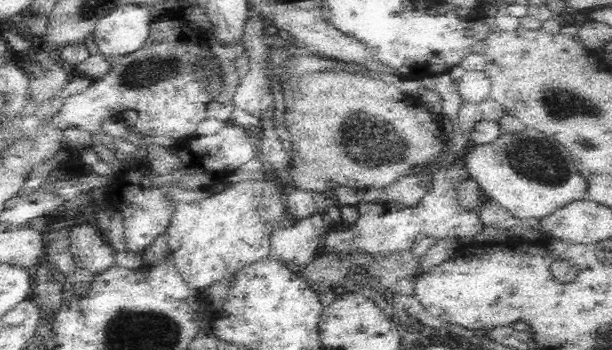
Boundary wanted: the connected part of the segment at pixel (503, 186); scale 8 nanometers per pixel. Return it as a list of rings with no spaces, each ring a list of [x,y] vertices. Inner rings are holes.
[[[523,128],[516,132],[500,133],[493,141],[484,144],[469,144],[460,154],[470,179],[479,185],[483,199],[497,202],[509,210],[515,217],[546,216],[556,207],[561,207],[571,200],[587,199],[586,178],[577,169],[569,150],[559,142],[547,139],[544,133]]]

